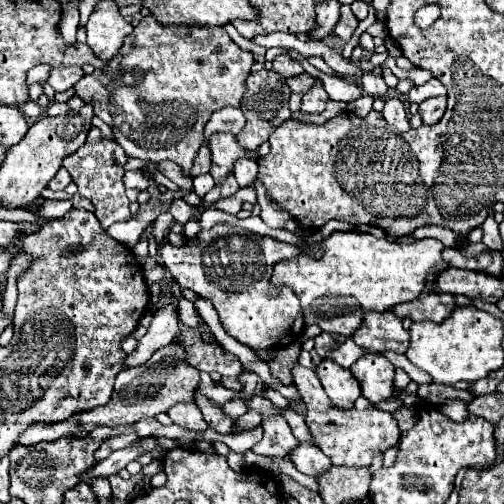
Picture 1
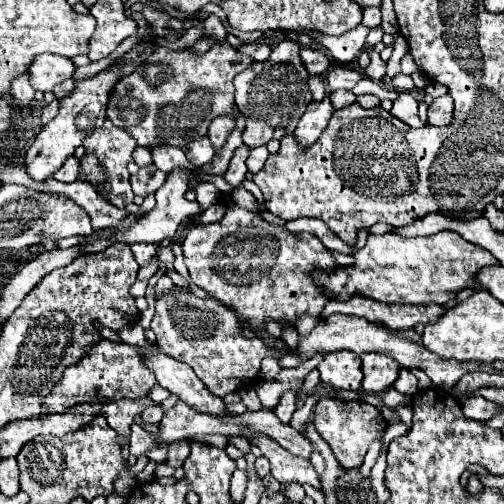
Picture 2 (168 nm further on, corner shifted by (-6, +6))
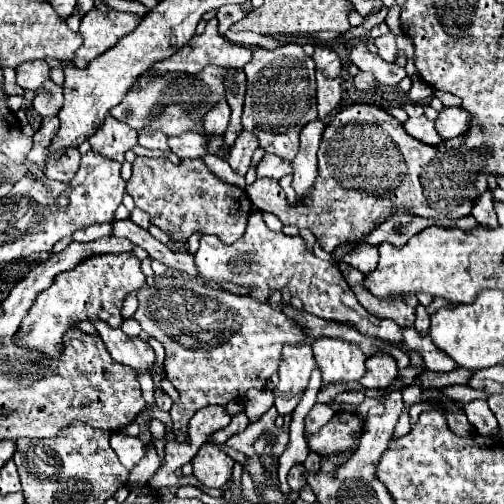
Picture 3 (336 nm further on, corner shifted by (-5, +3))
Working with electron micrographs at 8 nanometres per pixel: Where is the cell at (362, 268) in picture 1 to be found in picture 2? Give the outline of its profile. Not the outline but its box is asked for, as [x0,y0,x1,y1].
[313,231,497,305]

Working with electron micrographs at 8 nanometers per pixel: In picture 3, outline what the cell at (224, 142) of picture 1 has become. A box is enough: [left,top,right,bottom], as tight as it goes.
[204,98,230,134]

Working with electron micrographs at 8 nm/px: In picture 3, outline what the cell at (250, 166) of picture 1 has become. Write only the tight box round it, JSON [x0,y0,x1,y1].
[256,154,292,180]

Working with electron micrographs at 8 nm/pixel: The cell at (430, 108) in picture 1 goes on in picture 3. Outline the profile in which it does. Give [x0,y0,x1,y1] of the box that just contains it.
[436,108,470,140]

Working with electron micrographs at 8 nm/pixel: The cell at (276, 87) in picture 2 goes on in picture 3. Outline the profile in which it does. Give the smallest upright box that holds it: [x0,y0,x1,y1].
[242,44,316,160]

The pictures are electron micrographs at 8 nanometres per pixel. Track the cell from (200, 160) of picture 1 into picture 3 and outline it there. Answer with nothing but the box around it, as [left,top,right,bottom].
[168,132,206,158]

